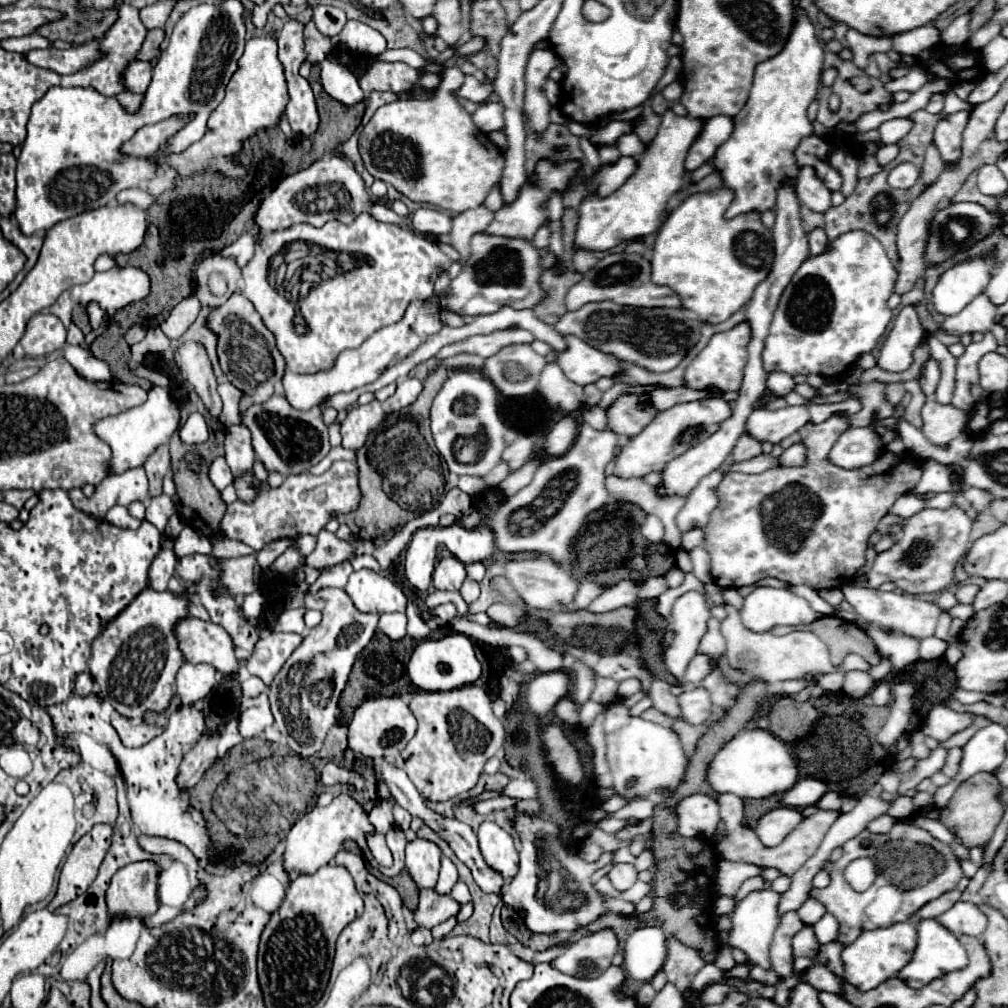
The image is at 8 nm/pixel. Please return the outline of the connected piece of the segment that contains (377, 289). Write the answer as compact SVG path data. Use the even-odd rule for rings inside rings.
M357 217L353 225L329 221L329 225L323 225L321 229L313 229L311 225L293 225L281 233L269 233L259 241L253 259L243 267L243 293L249 301L253 301L261 321L275 335L277 347L287 361L287 369L295 373L317 373L325 369L325 365L333 365L333 357L337 357L337 353L361 345L381 327L401 321L411 301L429 301L433 297L437 277L449 267L451 259L445 257L445 253L441 253L441 249L429 239L397 225L373 221L371 217ZM293 241L313 243L333 251L335 257L359 257L359 261L353 269L321 281L305 299L295 303L269 283L271 257ZM297 309L305 321L303 333L295 333Z

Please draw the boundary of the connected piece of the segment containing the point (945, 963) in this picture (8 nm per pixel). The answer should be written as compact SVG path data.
M921 919L919 927L917 927L919 939L917 939L917 947L915 947L915 955L913 959L899 971L899 979L905 981L909 987L919 989L925 987L927 983L931 983L937 977L943 977L951 971L959 971L965 969L969 965L969 955L965 953L965 949L961 947L959 939L949 933L943 925L939 925L935 919Z

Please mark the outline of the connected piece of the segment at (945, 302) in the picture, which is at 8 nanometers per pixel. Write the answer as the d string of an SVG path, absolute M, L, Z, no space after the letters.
M993 257L985 261L973 259L945 271L933 289L933 305L937 313L955 315L979 293L983 293L985 285L989 283L993 265Z

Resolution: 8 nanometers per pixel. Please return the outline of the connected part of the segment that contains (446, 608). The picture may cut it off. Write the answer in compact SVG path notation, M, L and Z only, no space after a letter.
M445 603L445 605L439 605L439 607L431 609L429 613L431 613L431 615L437 615L437 617L441 617L443 621L451 621L451 619L457 615L457 607L455 607L453 603Z

